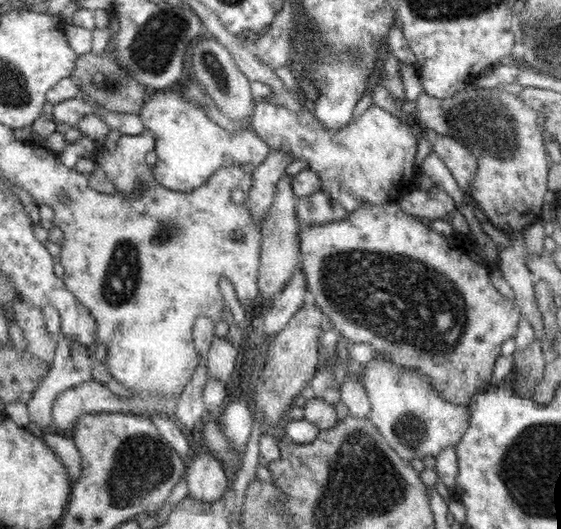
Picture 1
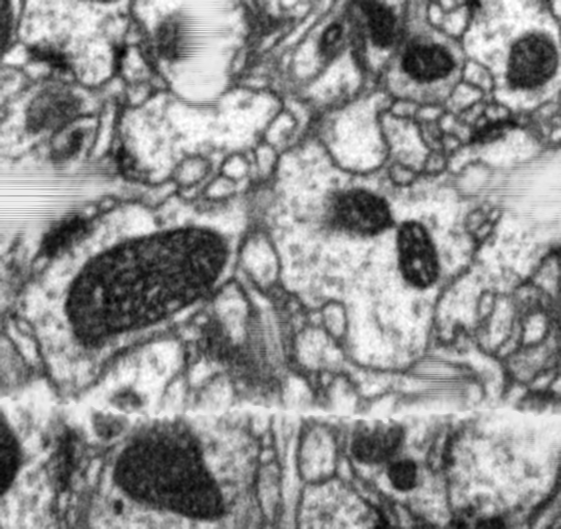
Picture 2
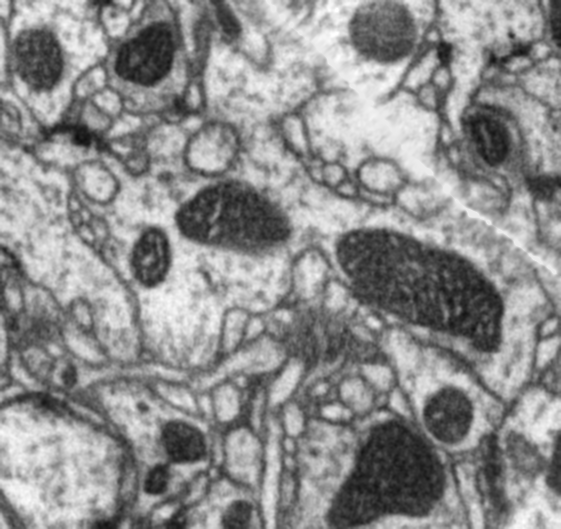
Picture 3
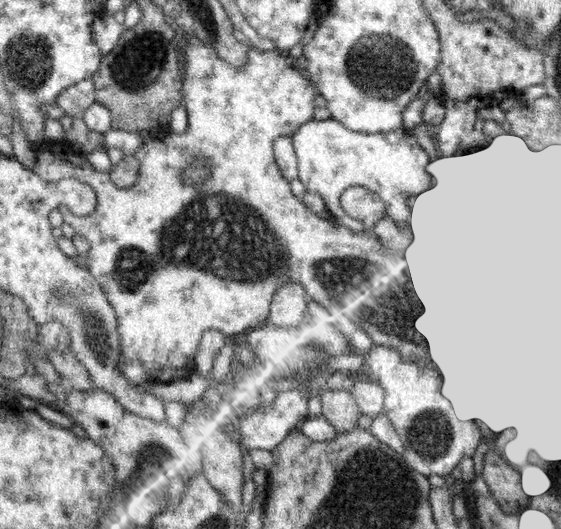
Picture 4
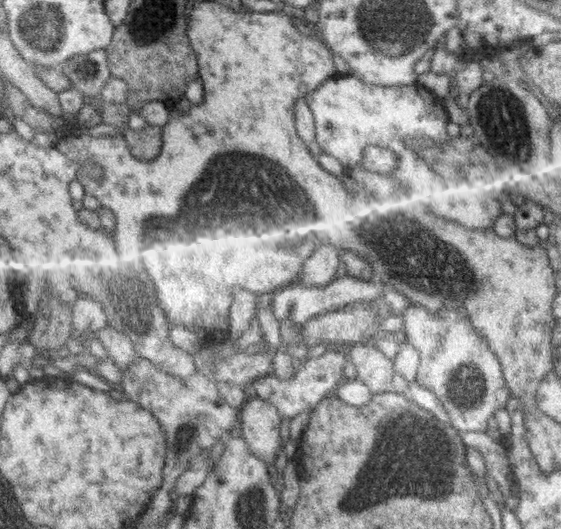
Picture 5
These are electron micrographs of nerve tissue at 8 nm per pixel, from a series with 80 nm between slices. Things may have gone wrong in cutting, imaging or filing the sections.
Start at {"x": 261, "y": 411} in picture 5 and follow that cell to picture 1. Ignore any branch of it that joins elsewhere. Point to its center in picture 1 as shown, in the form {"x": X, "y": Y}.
{"x": 207, "y": 480}

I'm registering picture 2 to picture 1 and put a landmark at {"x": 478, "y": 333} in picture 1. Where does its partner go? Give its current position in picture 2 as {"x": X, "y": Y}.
{"x": 58, "y": 316}

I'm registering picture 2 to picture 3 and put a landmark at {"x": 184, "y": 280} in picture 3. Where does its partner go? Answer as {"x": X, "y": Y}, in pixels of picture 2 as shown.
{"x": 386, "y": 276}

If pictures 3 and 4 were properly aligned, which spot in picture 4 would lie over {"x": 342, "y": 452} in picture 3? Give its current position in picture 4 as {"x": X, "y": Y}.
{"x": 320, "y": 470}

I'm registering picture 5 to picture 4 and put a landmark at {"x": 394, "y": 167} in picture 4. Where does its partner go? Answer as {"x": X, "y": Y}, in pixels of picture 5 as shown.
{"x": 412, "y": 122}

